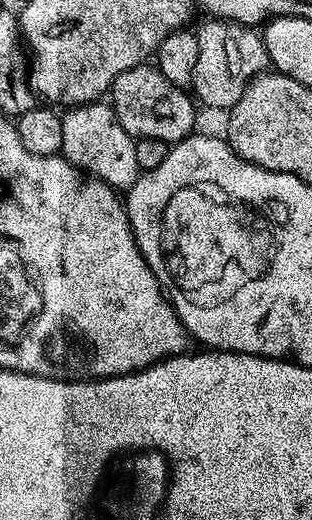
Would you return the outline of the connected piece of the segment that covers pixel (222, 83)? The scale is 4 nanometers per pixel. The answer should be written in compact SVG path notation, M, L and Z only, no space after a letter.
M206 18L203 21L196 28L198 53L192 92L199 105L207 104L210 108L229 110L238 101L247 84L259 72L267 71L270 55L266 53L266 43L253 27L217 18Z

